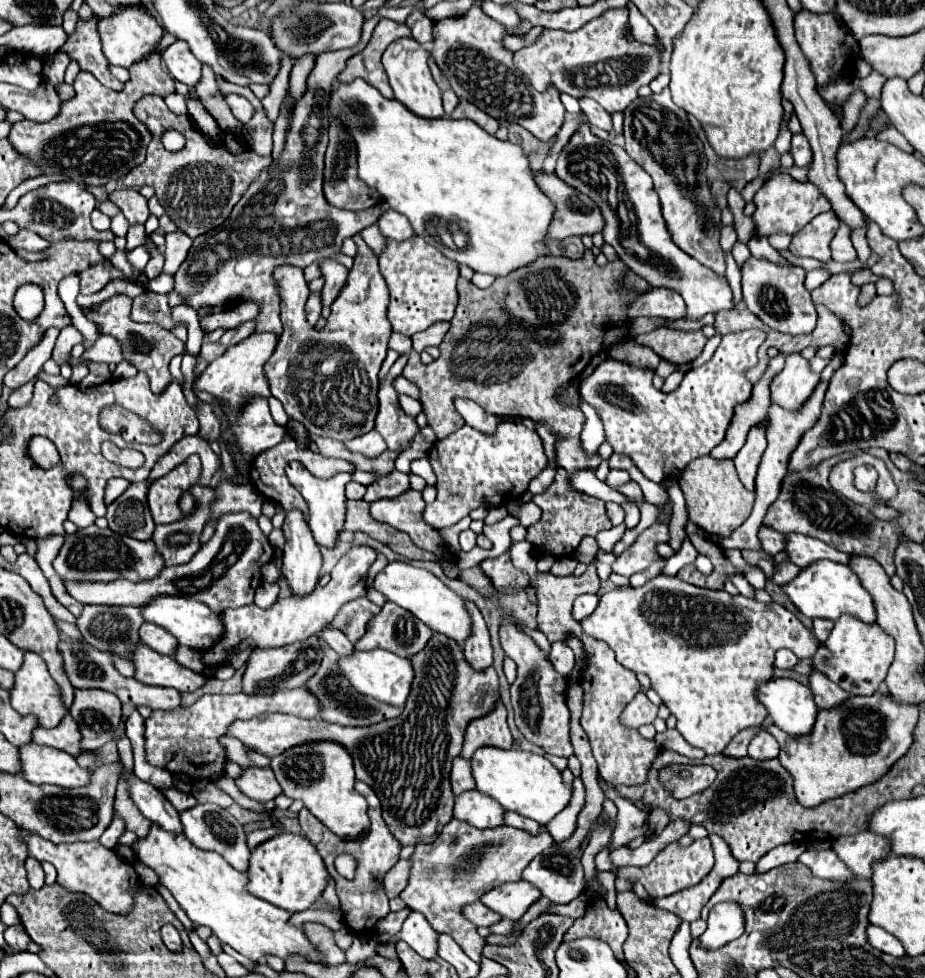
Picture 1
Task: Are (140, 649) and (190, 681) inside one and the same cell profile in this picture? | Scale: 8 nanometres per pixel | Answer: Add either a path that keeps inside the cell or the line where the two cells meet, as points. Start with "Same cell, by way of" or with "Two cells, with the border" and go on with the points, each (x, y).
Same cell, by way of (162, 674)

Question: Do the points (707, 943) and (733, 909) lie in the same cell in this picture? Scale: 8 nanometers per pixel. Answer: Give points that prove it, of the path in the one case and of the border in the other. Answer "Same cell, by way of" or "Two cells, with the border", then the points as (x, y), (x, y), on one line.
Same cell, by way of (714, 926)

